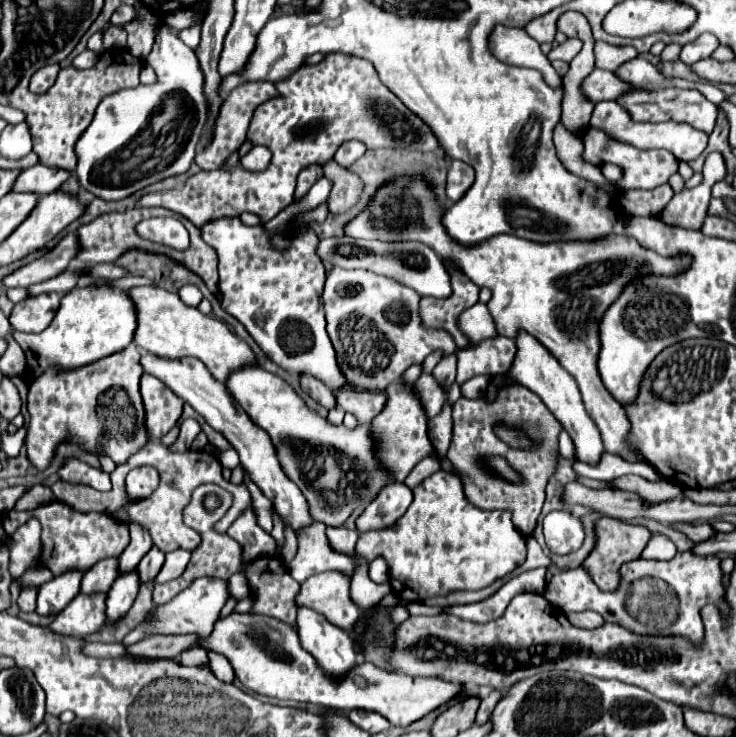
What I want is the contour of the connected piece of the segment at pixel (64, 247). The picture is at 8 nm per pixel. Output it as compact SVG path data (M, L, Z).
M66 234L50 252L46 252L44 256L36 258L34 262L18 268L16 272L8 274L2 284L6 288L28 288L32 284L50 280L54 276L58 276L60 272L64 272L72 260L72 256L76 256L76 234Z

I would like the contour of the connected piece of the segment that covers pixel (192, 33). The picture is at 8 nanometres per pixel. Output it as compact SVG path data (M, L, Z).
M198 24L193 27L179 31L178 38L180 38L182 42L184 42L184 44L190 46L190 48L194 48L194 50L196 50L200 43L200 33L201 24Z

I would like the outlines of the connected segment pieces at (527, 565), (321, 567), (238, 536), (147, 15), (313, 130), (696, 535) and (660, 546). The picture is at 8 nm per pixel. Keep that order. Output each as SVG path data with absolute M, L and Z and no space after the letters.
M530 536L528 540L528 558L526 558L526 562L522 564L522 566L518 566L510 576L506 576L506 578L514 578L514 576L518 576L518 574L522 574L522 572L526 572L526 570L530 570L530 568L538 568L538 566L544 566L544 568L550 568L552 566L552 560L542 552L542 548L538 546L538 542Z
M314 522L304 530L304 540L298 540L298 554L288 568L294 580L304 582L306 578L326 570L348 572L348 576L354 574L354 560L332 550L324 530L326 526L322 522Z
M252 510L244 512L228 530L228 536L232 536L244 550L242 564L250 564L254 558L262 556L274 556L276 554L276 542L270 534L266 534L258 524Z
M136 2L136 12L140 12L138 20L126 24L124 28L128 32L128 50L132 52L132 56L144 62L154 44L154 36L156 36L154 24L158 22L158 16L154 12L148 12L140 2Z
M334 52L326 54L318 64L308 66L302 64L294 74L290 74L284 80L276 82L278 96L268 100L268 104L262 104L256 110L256 120L252 120L252 128L248 130L248 138L254 144L264 144L272 152L272 162L262 172L250 172L250 170L214 170L214 172L198 172L190 176L184 184L184 188L172 188L172 190L160 190L150 192L140 198L136 206L162 206L176 214L182 214L188 218L194 226L202 228L204 224L224 218L224 216L240 216L242 212L252 212L260 218L260 222L272 220L278 212L282 212L288 204L294 202L294 190L296 190L296 178L302 168L310 164L326 164L338 150L340 144L348 140L364 142L366 148L404 148L404 150L420 150L420 152L432 152L440 146L436 144L436 138L432 136L430 128L412 114L378 78L374 72L374 66L368 60Z
M706 522L704 524L672 524L672 528L686 534L692 542L704 542L714 536L714 530Z
M654 534L642 552L642 558L654 558L654 560L672 560L674 556L676 546L662 534Z

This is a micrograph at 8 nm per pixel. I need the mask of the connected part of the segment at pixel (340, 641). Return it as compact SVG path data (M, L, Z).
M300 606L298 608L298 632L300 642L326 672L332 676L344 676L352 664L356 664L356 650L354 640L348 632L334 626L324 614L314 612L312 608Z

